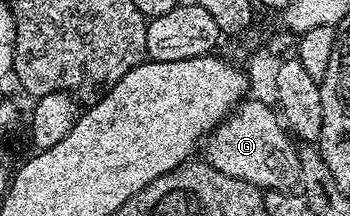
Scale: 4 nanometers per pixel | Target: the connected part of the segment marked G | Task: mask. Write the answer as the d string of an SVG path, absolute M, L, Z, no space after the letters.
M245 98L207 136L202 147L202 151L208 154L205 155L206 161L218 169L218 173L226 173L226 177L238 177L238 181L246 181L264 191L295 192L301 186L297 144L286 130L281 116L273 108L272 112L266 104L252 98Z

